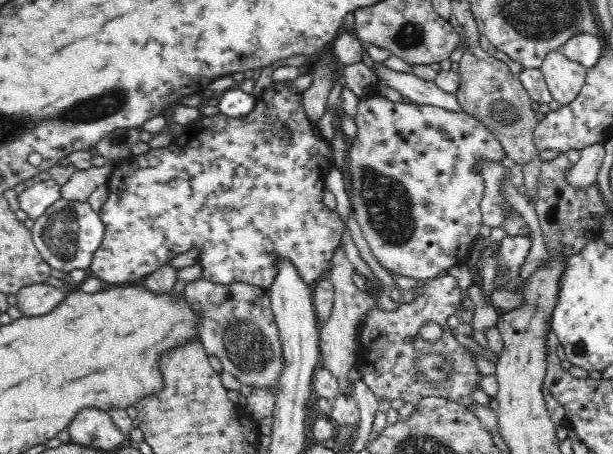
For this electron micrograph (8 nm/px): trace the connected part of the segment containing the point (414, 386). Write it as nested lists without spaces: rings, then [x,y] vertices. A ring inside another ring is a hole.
[[[449,273],[439,277],[425,279],[422,293],[417,294],[413,303],[401,304],[396,310],[387,311],[379,307],[370,308],[366,312],[366,321],[356,330],[356,366],[362,374],[362,381],[367,384],[378,400],[386,398],[395,400],[401,398],[406,405],[399,411],[400,420],[407,421],[407,416],[413,414],[417,402],[425,396],[441,396],[465,406],[467,409],[473,402],[473,392],[478,389],[479,368],[471,349],[463,346],[465,339],[453,334],[453,329],[447,325],[447,319],[459,315],[458,306],[462,300],[461,289],[457,279]],[[425,322],[435,322],[442,329],[442,335],[437,342],[427,342],[419,335],[419,328]]]

